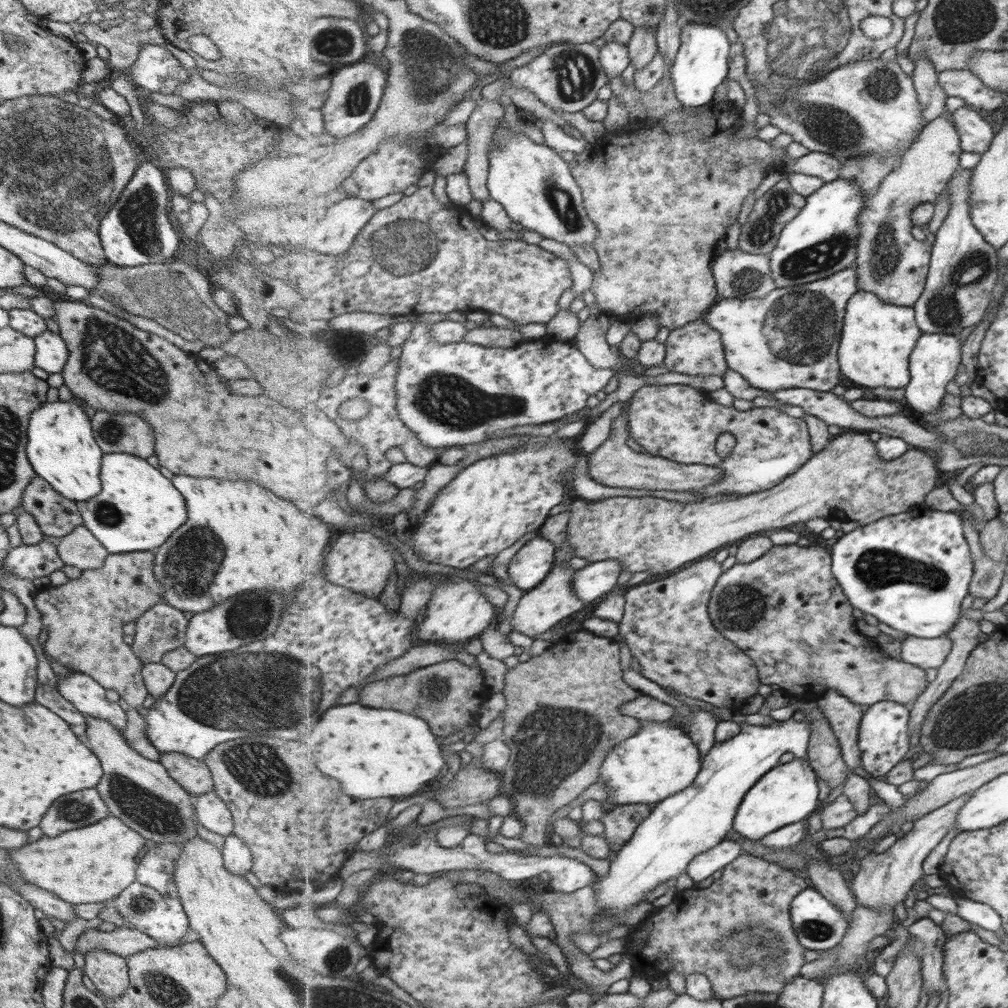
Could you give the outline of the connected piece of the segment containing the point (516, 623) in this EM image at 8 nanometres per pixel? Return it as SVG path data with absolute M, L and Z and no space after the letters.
M567 536L564 543L558 548L558 554L550 576L541 585L537 585L534 589L526 591L518 602L511 621L515 631L530 637L537 636L537 634L553 630L559 622L567 620L569 616L573 616L573 614L577 614L579 610L585 608L586 603L575 594L574 574L576 570L569 567L569 560L573 556L576 556L575 547L569 542Z

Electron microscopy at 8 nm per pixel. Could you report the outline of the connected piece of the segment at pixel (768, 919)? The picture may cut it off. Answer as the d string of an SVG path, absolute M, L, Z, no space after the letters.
M743 853L740 858L737 858L737 860L731 862L731 864L723 869L721 878L714 881L709 887L702 890L687 889L678 892L669 905L656 909L645 922L637 924L625 939L625 953L623 956L629 957L632 960L636 973L647 979L651 977L658 979L659 977L667 976L669 973L680 974L684 977L695 973L706 974L714 985L714 992L721 999L735 998L735 996L743 996L745 994L783 994L786 986L789 986L791 982L799 977L801 968L805 966L803 954L805 954L807 948L799 940L798 932L795 931L794 920L791 919L790 913L794 898L798 894L801 894L805 888L809 888L807 882L805 882L805 878L793 878L787 872L783 872L777 864L771 864L771 862L763 860L763 858Z

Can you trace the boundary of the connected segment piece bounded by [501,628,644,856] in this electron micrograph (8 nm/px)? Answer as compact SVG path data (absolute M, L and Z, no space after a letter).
M580 628L579 630L571 631L570 633L564 633L561 638L550 644L549 647L543 651L540 655L531 658L529 661L518 663L514 667L508 669L505 674L505 687L503 693L507 699L507 708L503 712L503 718L506 722L504 728L504 734L502 739L511 747L512 753L509 764L502 773L503 785L502 795L507 795L515 803L515 813L523 821L523 832L520 834L521 844L525 846L533 846L533 850L527 853L523 848L519 850L513 850L513 853L517 855L536 855L536 848L543 848L549 846L547 843L547 826L551 815L557 810L563 810L563 806L571 806L571 802L575 802L576 798L579 798L580 794L583 794L584 790L591 790L591 786L595 786L595 783L600 780L600 773L602 772L603 763L607 760L608 754L611 754L611 750L615 750L615 746L619 746L620 742L625 739L635 736L644 725L644 722L630 717L622 713L622 706L630 700L639 698L642 693L635 688L631 688L625 680L623 680L623 670L621 670L621 654L619 654L619 644L609 637L600 637L595 635L586 629Z

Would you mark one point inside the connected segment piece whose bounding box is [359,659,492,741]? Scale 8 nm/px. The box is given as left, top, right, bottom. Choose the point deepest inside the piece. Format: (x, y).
(449, 695)

